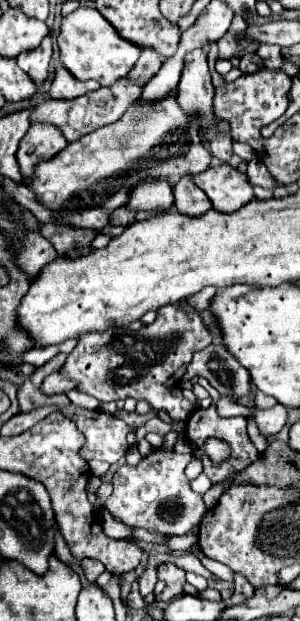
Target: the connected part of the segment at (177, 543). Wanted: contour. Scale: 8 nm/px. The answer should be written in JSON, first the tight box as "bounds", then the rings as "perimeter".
{"bounds":[167,525,197,551],"perimeter":[[[197,525],[193,529],[189,529],[185,535],[181,537],[169,537],[167,547],[173,551],[193,551],[195,549],[195,539],[197,539]]]}

